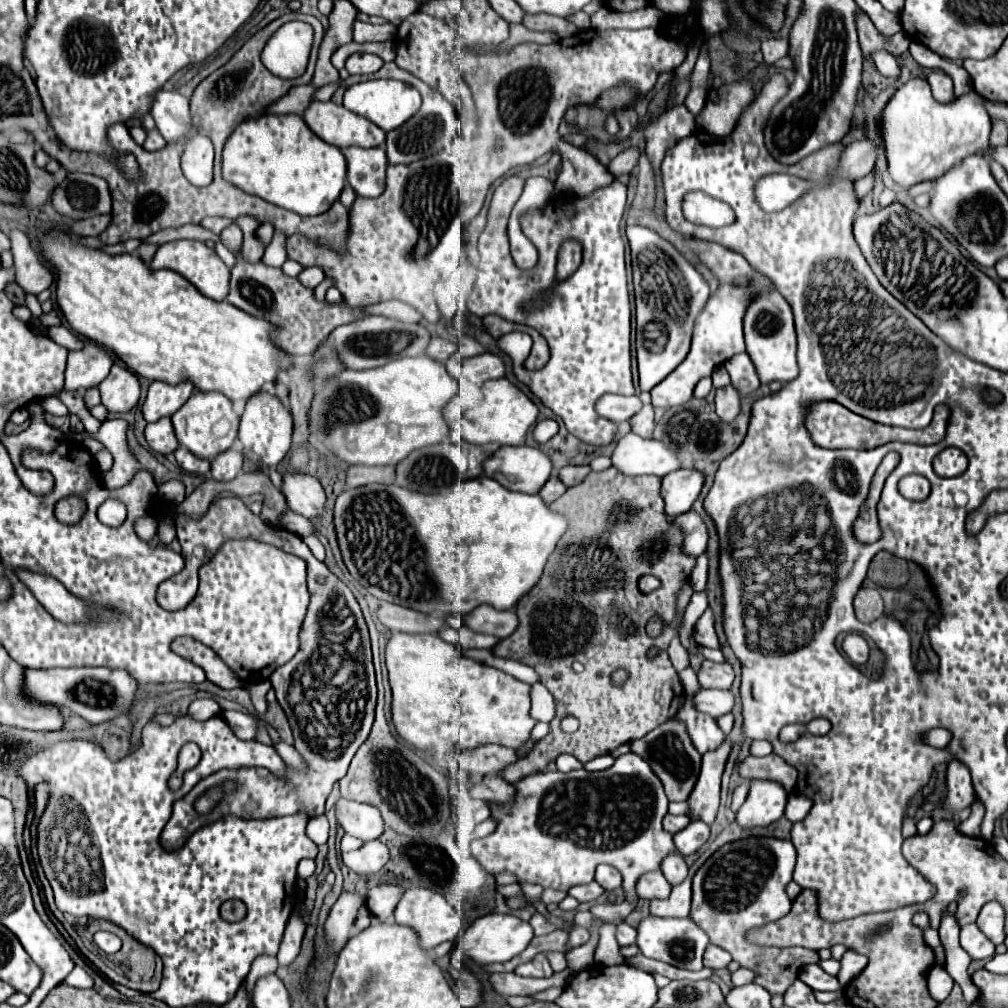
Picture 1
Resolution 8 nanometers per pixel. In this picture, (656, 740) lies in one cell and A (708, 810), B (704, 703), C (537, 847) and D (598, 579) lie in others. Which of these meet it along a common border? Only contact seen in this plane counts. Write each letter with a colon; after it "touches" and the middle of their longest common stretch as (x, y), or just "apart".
A: touches (696, 779)
B: apart
C: touches (654, 773)
D: touches (652, 729)

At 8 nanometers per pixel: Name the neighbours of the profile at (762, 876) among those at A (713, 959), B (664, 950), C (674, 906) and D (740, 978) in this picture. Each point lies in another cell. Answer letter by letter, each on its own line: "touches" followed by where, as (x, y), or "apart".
A: touches (723, 948)
B: touches (701, 927)
C: touches (691, 897)
D: touches (751, 969)

